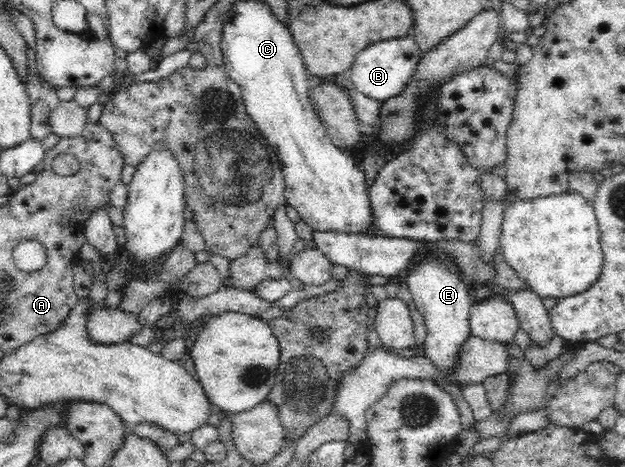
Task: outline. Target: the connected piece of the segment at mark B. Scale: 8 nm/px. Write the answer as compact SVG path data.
M412 32L398 36L396 39L386 39L367 46L353 62L348 79L352 88L367 97L377 99L384 103L386 99L399 95L413 79L417 66L422 61L420 49Z

